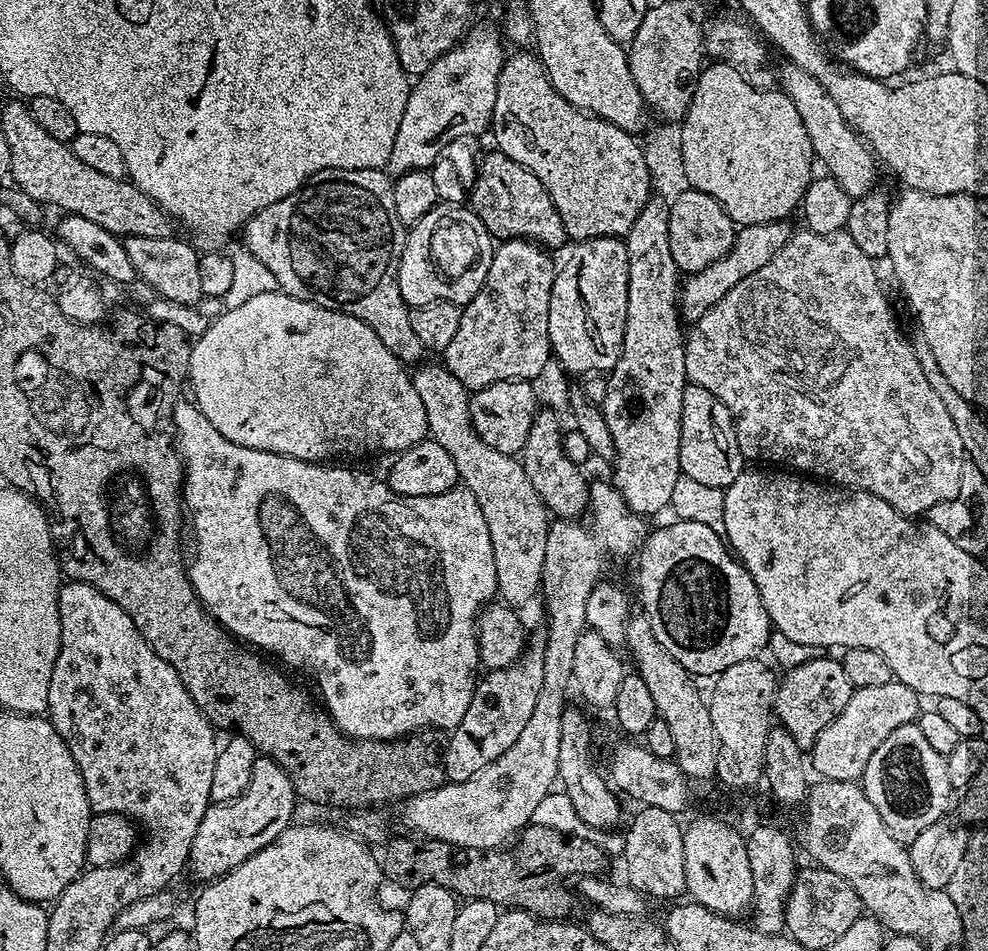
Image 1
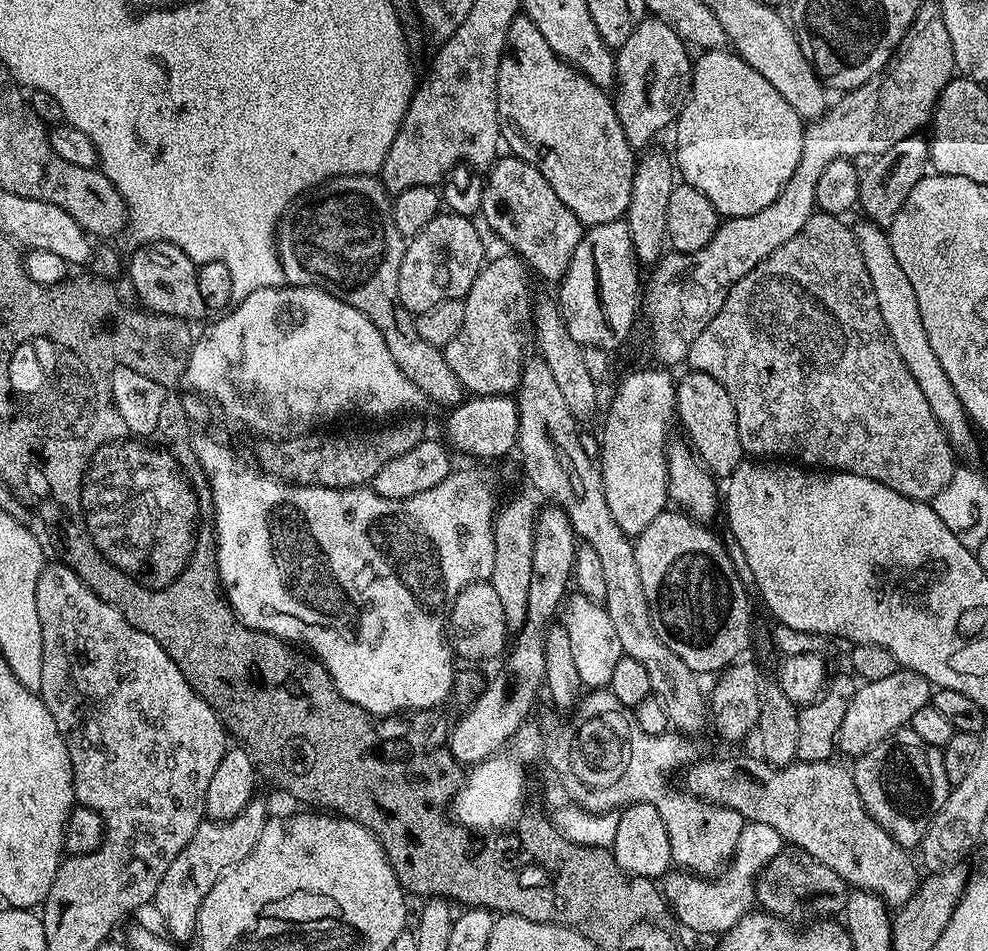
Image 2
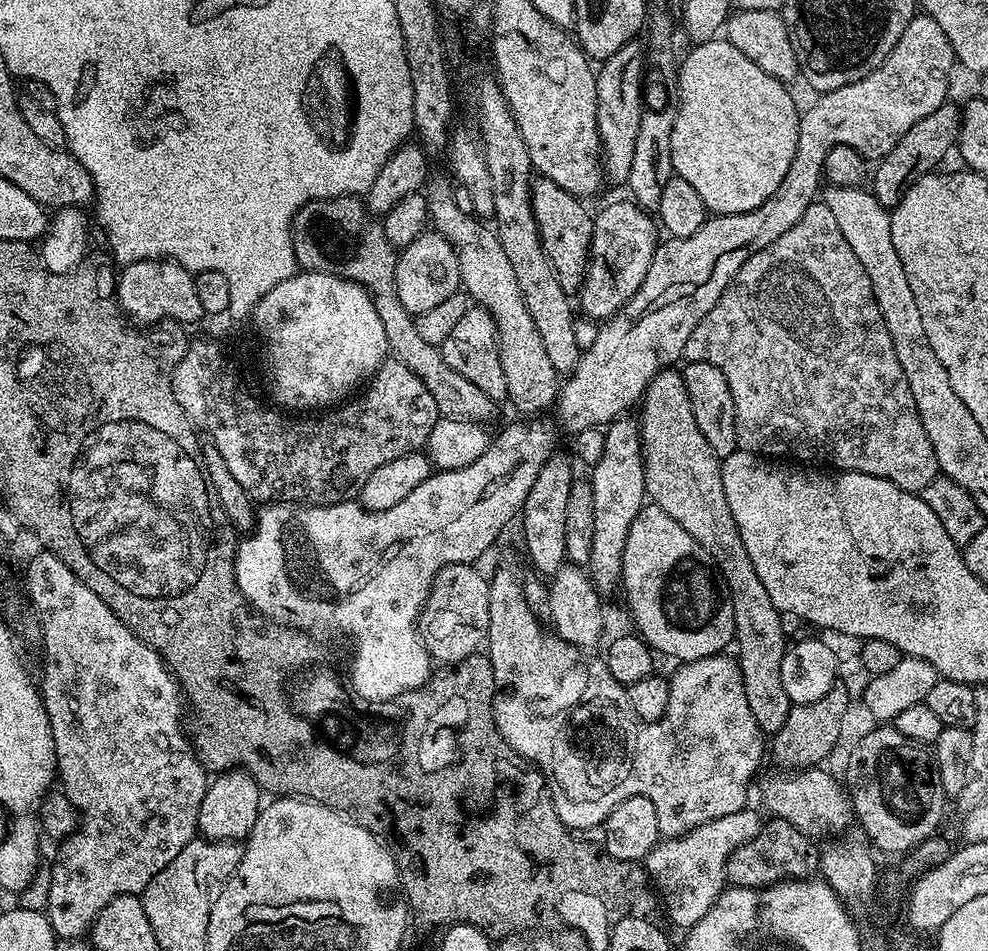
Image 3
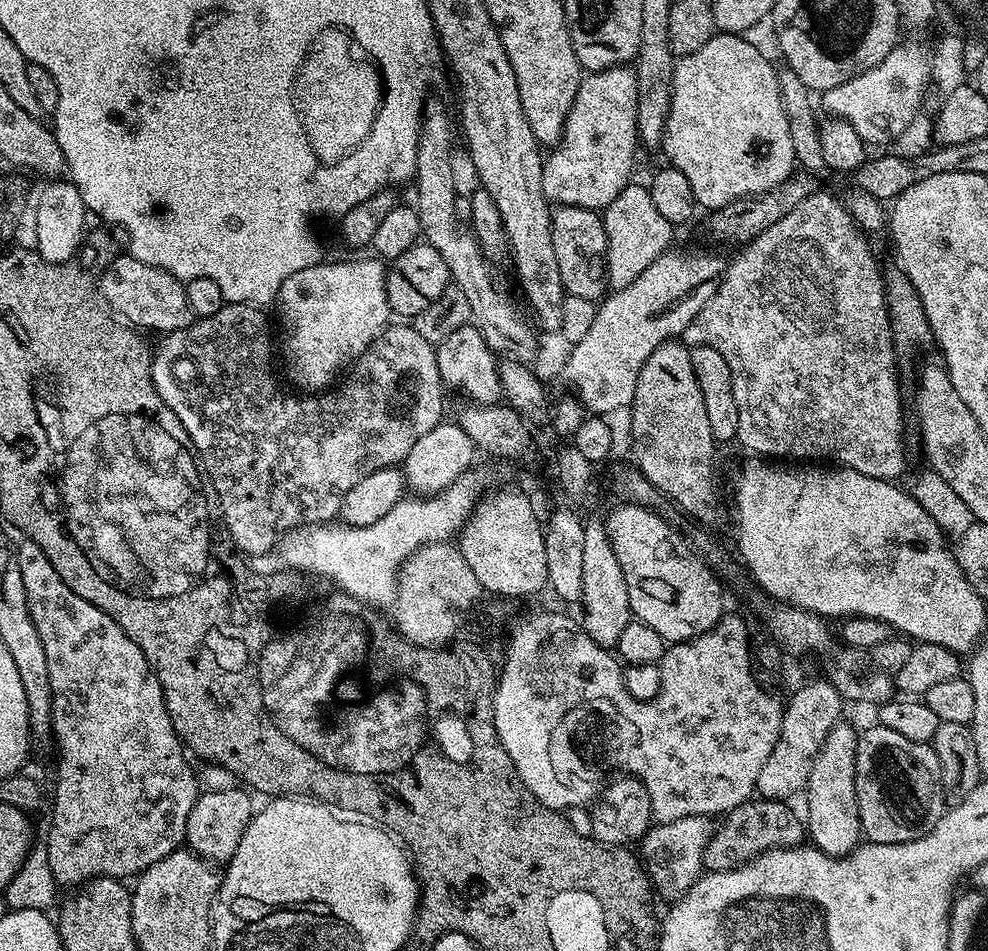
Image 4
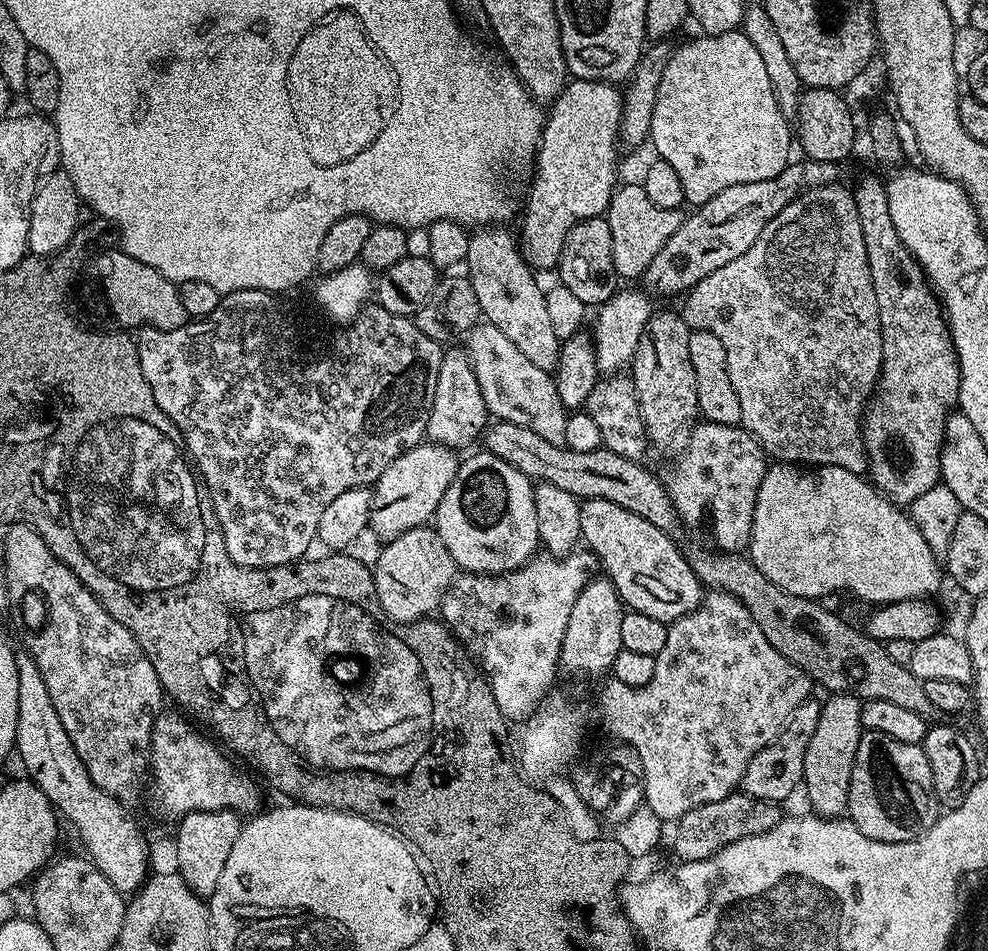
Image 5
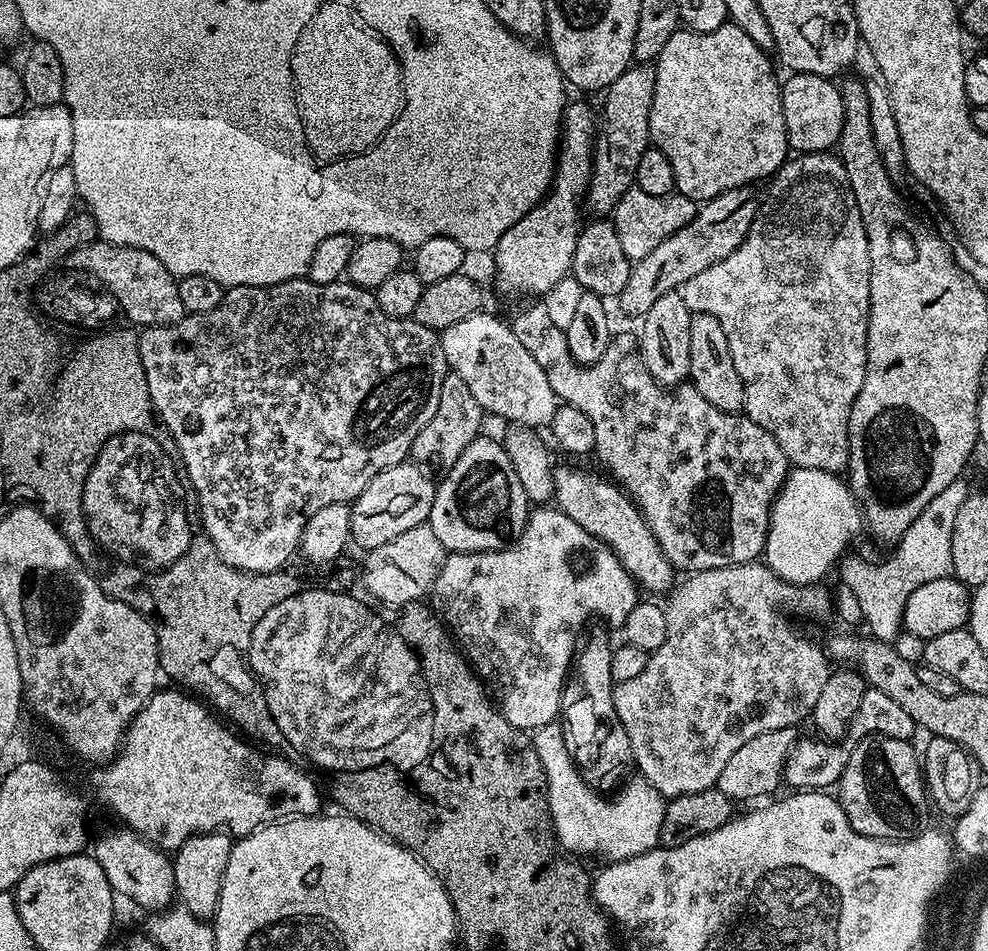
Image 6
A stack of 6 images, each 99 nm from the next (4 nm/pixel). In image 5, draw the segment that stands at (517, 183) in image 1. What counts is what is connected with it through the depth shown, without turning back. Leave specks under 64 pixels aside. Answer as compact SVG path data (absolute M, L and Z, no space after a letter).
M592 216L589 220L580 220L566 234L566 242L562 246L562 254L558 265L559 283L566 286L566 290L571 290L586 306L599 306L605 304L618 290L618 277L614 270L614 238L610 238L610 226L604 216Z

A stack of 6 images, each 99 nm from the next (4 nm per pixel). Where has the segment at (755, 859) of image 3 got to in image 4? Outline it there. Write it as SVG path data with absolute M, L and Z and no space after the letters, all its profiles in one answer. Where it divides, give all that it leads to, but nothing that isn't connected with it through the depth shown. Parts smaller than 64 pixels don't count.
M753 798L739 804L723 817L724 825L717 827L704 850L704 867L710 872L725 872L747 864L771 848L794 848L806 840L806 824L791 803L783 800Z

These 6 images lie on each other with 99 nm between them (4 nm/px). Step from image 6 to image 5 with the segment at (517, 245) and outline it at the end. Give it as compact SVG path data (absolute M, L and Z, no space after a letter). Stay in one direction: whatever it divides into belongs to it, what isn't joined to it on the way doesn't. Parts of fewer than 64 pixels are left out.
M575 78L569 79L564 89L551 101L546 112L544 131L540 133L540 147L534 157L536 173L532 176L532 189L528 192L528 214L524 218L524 229L518 232L524 258L533 269L555 269L560 262L566 234L570 234L573 226L580 220L607 213L612 194L618 187L616 148L620 139L623 105L624 97L617 85Z

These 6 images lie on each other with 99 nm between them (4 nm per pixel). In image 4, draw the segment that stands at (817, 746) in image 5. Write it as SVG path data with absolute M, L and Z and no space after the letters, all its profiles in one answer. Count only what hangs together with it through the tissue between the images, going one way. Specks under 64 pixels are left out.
M837 722L830 734L826 734L826 742L822 742L822 750L818 750L810 766L806 789L806 836L818 850L831 856L847 858L862 840L856 797L856 751L859 741L858 732L851 724Z

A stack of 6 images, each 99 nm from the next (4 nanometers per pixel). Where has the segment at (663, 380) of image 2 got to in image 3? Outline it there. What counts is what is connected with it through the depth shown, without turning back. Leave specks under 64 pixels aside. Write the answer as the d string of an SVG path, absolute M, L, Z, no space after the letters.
M632 418L613 420L604 428L606 447L602 449L602 458L598 458L598 462L590 468L594 490L594 546L590 546L586 571L597 592L604 598L621 587L626 534L630 534L630 522L638 518L646 503L640 425L635 419L628 419Z

